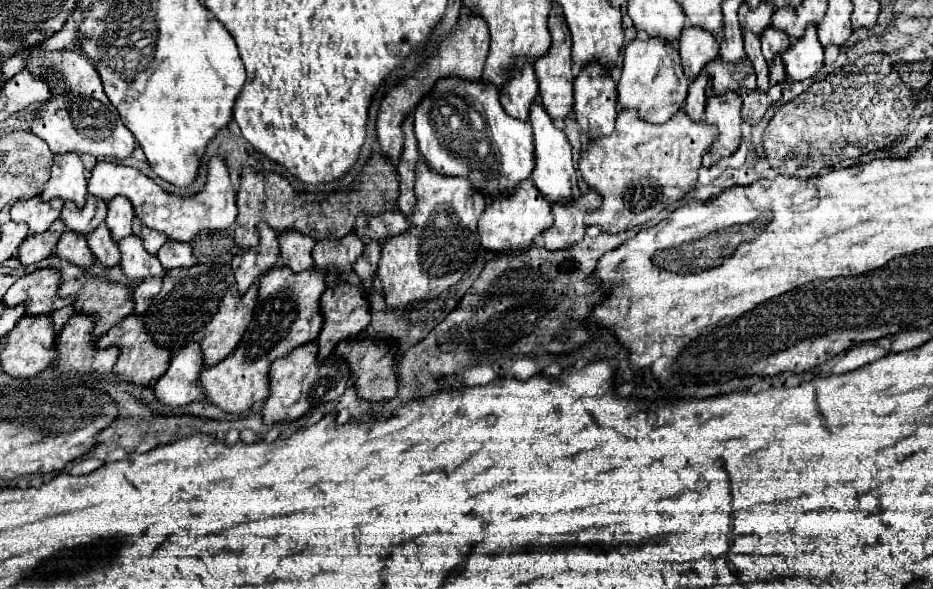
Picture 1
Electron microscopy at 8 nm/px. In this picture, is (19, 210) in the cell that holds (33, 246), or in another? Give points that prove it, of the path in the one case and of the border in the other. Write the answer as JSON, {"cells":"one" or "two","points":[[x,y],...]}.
{"cells":"two","points":[[31,235],[37,236],[37,234],[45,233],[50,228],[50,225],[54,224],[54,221],[57,221],[59,218],[61,218]]}

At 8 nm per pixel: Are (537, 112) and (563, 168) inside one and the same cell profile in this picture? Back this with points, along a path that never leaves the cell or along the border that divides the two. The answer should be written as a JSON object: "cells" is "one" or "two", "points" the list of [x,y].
{"cells":"one","points":[[547,130]]}

